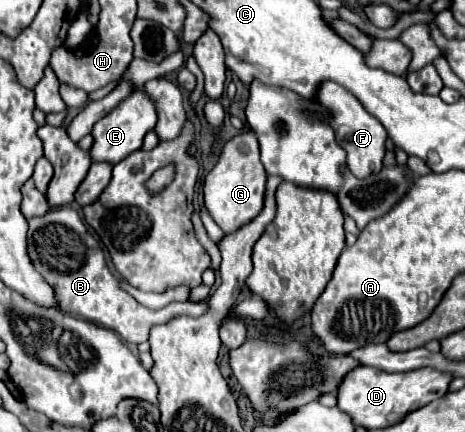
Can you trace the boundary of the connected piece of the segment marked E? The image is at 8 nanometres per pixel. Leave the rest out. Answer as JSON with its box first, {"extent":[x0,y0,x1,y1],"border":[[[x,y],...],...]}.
{"extent":[90,90,158,164],"border":[[[134,90],[128,98],[124,98],[124,102],[120,102],[108,116],[104,116],[92,130],[94,134],[94,146],[90,150],[90,156],[94,162],[110,162],[110,164],[118,164],[120,160],[124,160],[128,154],[132,154],[134,150],[138,150],[142,146],[144,136],[154,130],[158,122],[158,112],[154,102],[148,98],[148,94],[144,90]]]}

